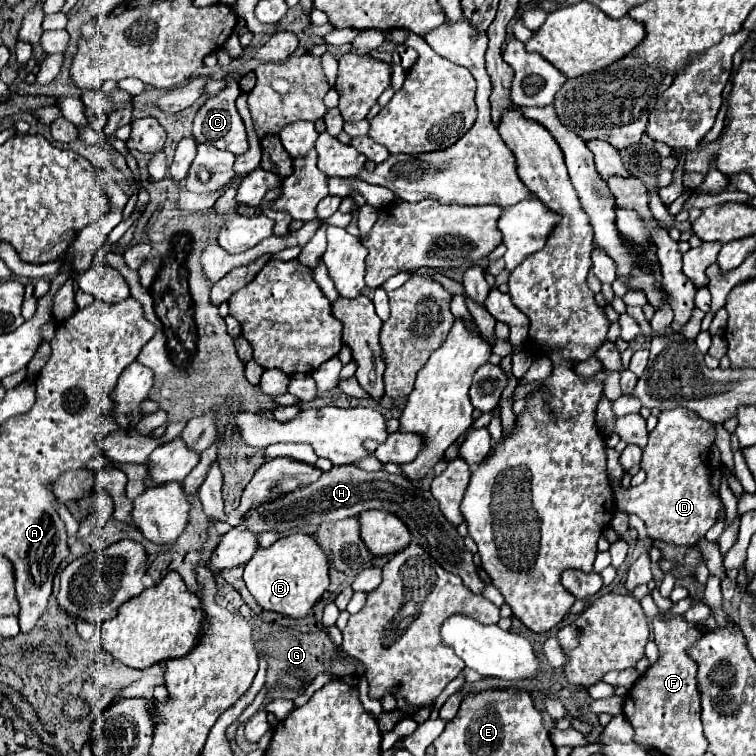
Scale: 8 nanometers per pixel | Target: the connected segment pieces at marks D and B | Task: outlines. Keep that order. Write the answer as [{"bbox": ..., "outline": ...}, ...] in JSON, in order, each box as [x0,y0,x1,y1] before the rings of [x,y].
[{"bbox":[610,408,721,546],"outline":[[[685,408],[663,410],[643,450],[641,468],[647,472],[647,480],[641,486],[629,488],[610,483],[615,506],[637,514],[653,540],[665,540],[677,546],[695,544],[715,524],[721,508],[709,482],[709,448],[713,440],[713,424],[701,420],[695,412]]]},{"bbox":[243,532,329,618],"outline":[[[299,532],[279,538],[269,548],[257,550],[245,564],[243,580],[263,610],[279,612],[289,618],[305,618],[329,586],[327,570],[327,556],[317,546],[315,538]]]}]

